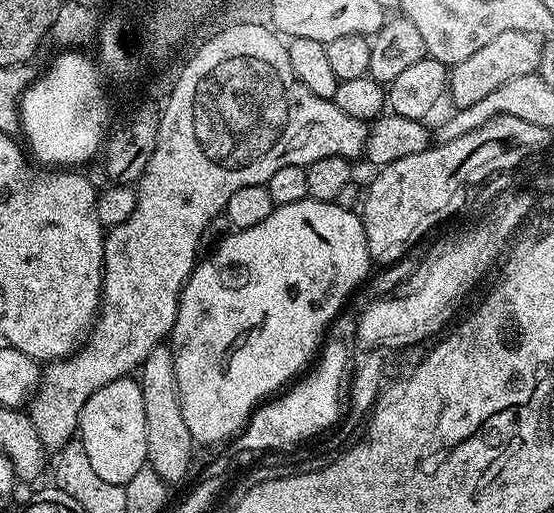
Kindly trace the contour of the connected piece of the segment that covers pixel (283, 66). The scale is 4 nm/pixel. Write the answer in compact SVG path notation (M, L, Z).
M231 23L228 25L231 25L228 29L223 29L220 33L213 34L184 63L183 70L180 71L179 76L174 78L174 83L176 83L178 89L175 91L175 96L171 99L170 109L167 109L166 121L163 121L159 151L152 153L147 168L143 170L142 176L137 181L137 196L135 198L133 215L129 215L129 219L125 223L110 226L103 238L103 296L95 323L91 326L91 332L85 344L78 351L72 353L70 357L42 366L39 386L35 389L29 401L29 412L31 421L37 427L37 435L41 439L43 448L48 451L61 450L68 441L76 436L81 411L85 407L87 400L98 389L105 387L105 383L115 381L118 377L134 374L142 366L143 360L158 345L164 344L170 338L171 329L175 326L175 320L177 319L179 297L183 294L185 283L189 279L191 272L195 270L197 264L195 252L199 249L199 240L205 237L212 219L220 216L226 210L229 203L229 195L233 195L233 191L239 190L240 187L249 187L250 185L266 185L269 175L275 174L280 167L285 167L286 165L308 166L312 165L317 159L325 159L329 155L355 159L358 153L360 156L366 150L367 134L369 132L368 122L358 121L349 115L345 115L345 111L341 111L341 107L337 107L334 100L326 101L317 95L313 95L313 91L309 91L309 87L305 87L305 83L300 82L297 79L297 75L293 75L293 66L289 63L289 55L287 54L284 38L274 28L253 26L250 23Z

